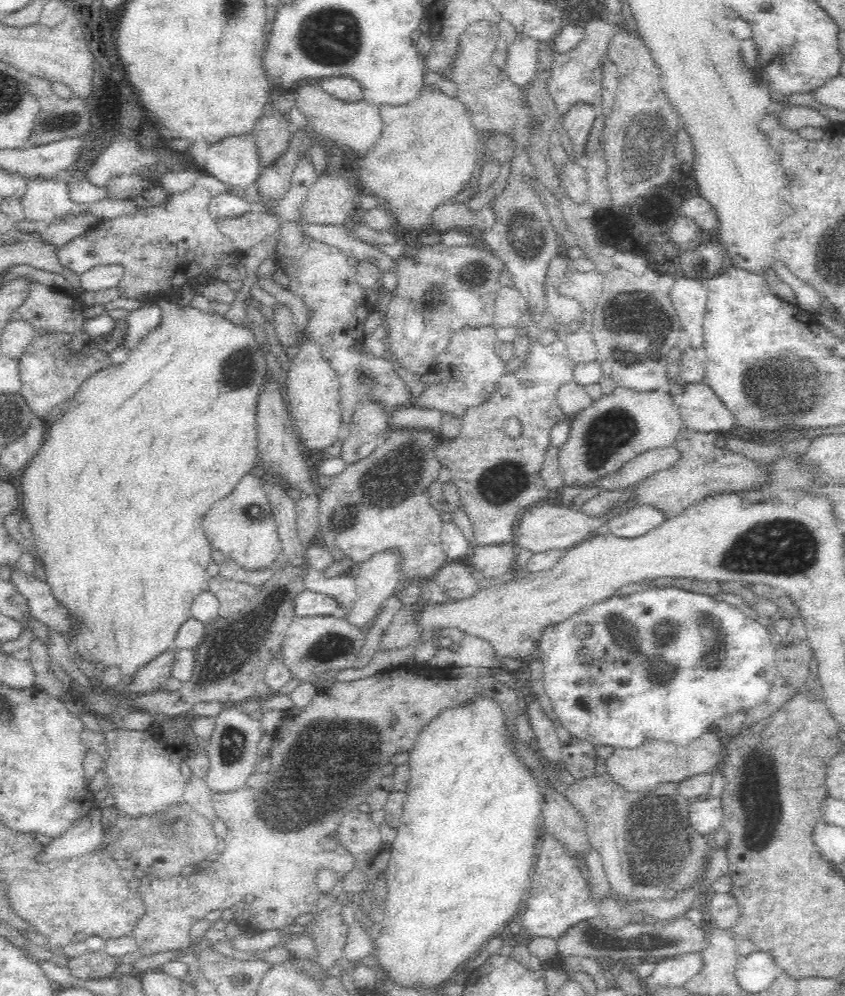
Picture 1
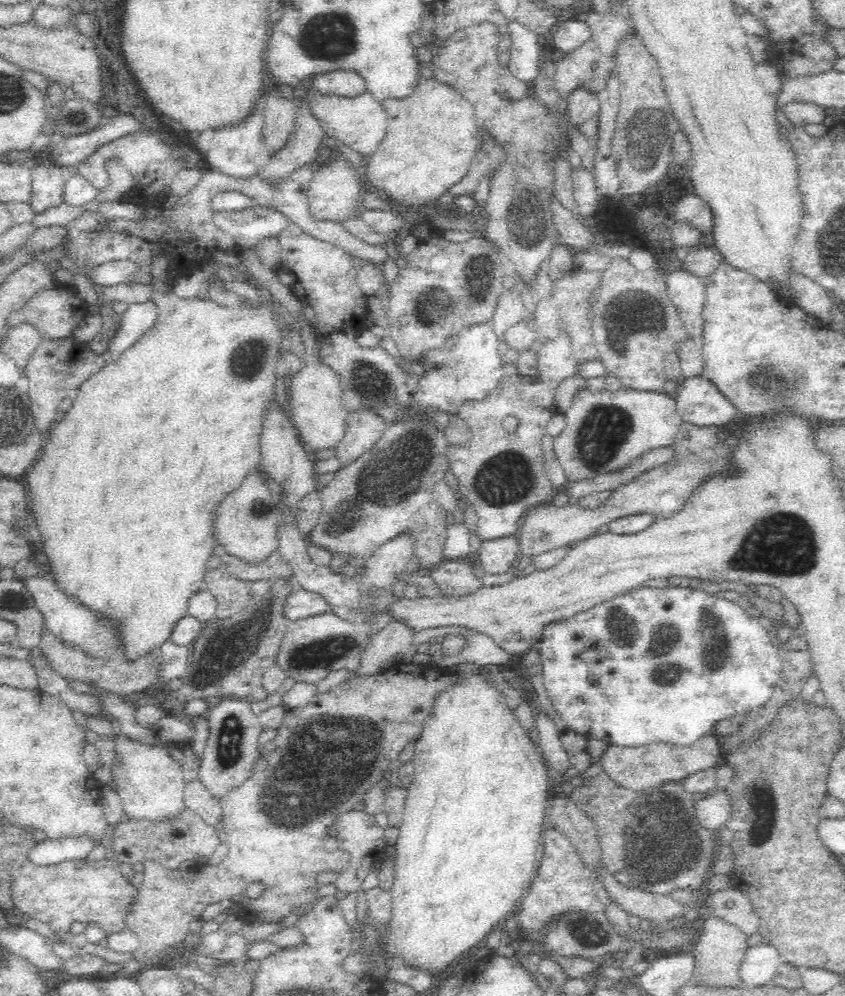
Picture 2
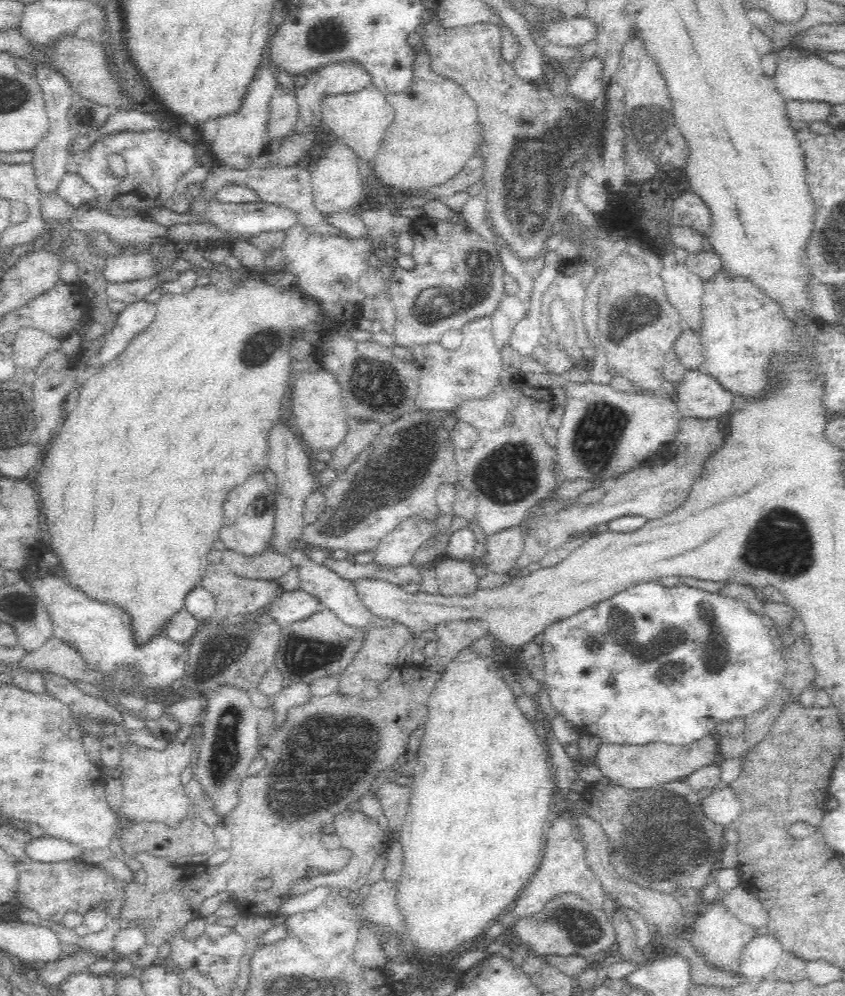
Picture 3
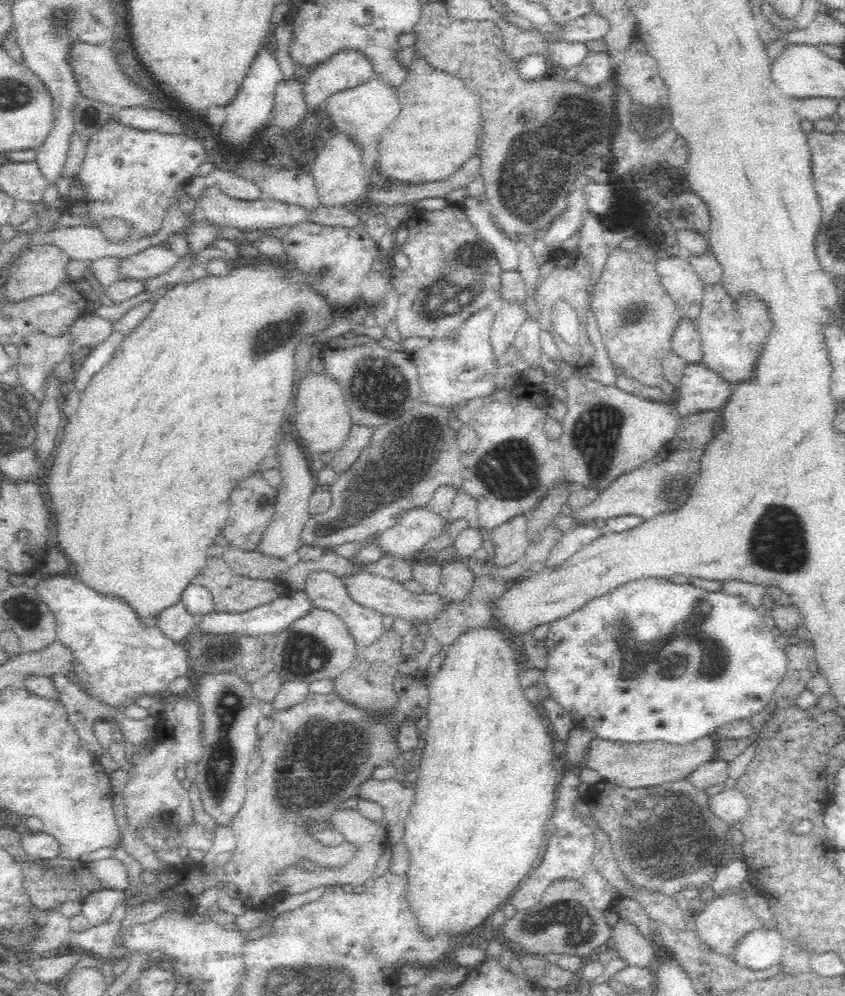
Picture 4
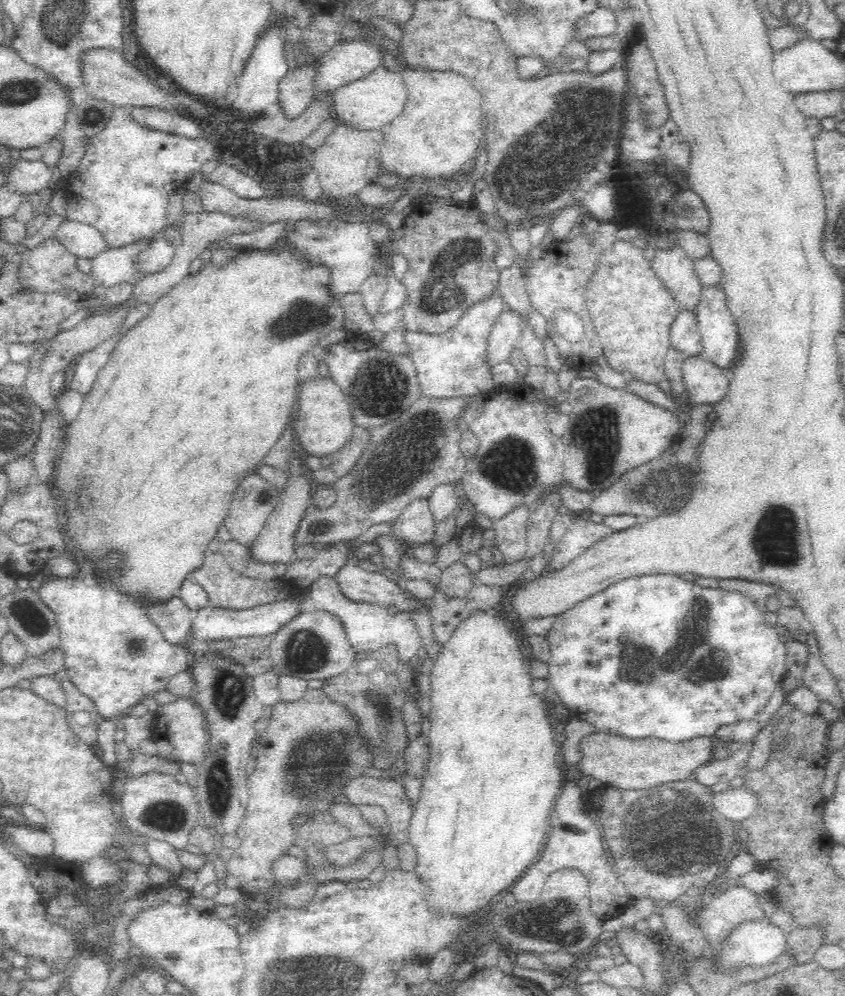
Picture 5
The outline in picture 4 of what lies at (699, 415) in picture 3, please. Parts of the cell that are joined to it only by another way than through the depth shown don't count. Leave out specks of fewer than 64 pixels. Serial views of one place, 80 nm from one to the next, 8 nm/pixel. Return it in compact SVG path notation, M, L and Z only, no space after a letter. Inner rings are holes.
M702 364L686 365L678 386L677 411L682 417L707 412L720 412L729 403L735 391L716 373Z

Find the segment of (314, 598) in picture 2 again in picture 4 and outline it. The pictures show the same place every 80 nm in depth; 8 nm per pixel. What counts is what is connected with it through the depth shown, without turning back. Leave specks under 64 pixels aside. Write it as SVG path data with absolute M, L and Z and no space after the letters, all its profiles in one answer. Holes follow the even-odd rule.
M288 591L284 595L268 604L253 608L245 613L212 613L199 620L197 631L203 632L247 632L248 634L264 634L264 632L278 632L288 628L299 618L304 618L311 610L318 608L314 601L304 591Z

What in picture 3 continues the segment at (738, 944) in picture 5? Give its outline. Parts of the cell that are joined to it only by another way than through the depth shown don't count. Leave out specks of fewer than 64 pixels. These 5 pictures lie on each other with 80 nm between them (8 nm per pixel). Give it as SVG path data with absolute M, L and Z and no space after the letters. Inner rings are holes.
M762 936L752 940L742 952L742 978L764 980L768 974L774 972L782 956L782 948L774 938Z

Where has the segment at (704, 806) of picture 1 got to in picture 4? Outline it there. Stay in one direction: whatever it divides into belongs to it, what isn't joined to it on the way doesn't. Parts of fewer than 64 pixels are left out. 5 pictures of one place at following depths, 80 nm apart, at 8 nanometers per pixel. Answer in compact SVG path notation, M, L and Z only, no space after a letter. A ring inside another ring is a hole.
M729 784L721 792L707 796L706 808L712 817L731 827L746 814L746 797Z

